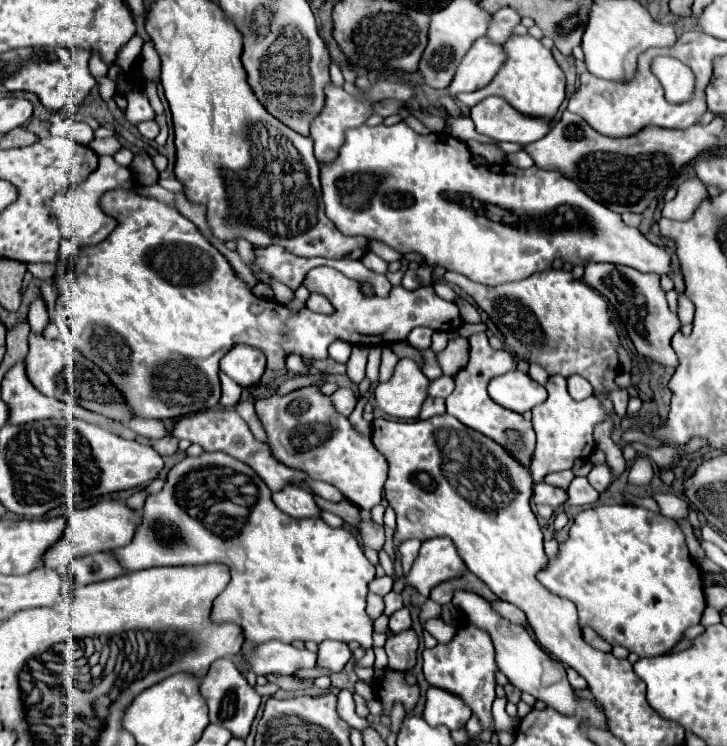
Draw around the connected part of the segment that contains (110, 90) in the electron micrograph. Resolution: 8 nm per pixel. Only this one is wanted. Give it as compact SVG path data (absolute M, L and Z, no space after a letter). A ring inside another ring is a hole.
M108 75L98 77L98 79L96 79L96 83L98 83L98 87L100 87L100 95L102 95L102 99L104 101L112 99L112 95L116 93L116 83L114 83Z

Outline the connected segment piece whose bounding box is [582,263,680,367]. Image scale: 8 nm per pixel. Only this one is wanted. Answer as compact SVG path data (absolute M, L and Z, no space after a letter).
M592 263L586 265L584 277L590 287L600 291L618 311L622 323L626 325L626 331L636 347L636 351L644 357L654 359L662 365L678 365L676 353L670 347L672 335L680 329L680 321L674 313L670 313L664 291L660 289L660 275L656 273L640 273L632 267L624 265L612 265L612 263Z

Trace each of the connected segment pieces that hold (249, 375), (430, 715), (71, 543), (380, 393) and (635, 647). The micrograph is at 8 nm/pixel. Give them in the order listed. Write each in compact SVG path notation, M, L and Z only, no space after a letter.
M248 345L232 347L220 361L220 371L234 379L240 387L250 387L258 383L264 369L266 369L264 353Z
M428 687L426 691L426 705L424 705L424 719L428 725L446 725L448 729L464 727L470 719L472 711L466 707L464 701L456 699L454 693L448 693L438 687Z
M114 499L100 501L88 509L70 509L66 517L68 517L68 527L64 535L60 537L62 541L52 545L52 549L48 549L42 555L42 567L56 569L62 575L68 573L68 565L72 557L84 557L84 553L102 553L104 549L114 551L118 547L128 545L134 537L136 527L140 525L140 513L128 509L124 503L114 501Z
M400 359L392 377L386 383L378 383L374 397L376 405L390 417L396 419L416 419L420 413L420 407L426 399L426 389L428 389L428 379L420 371L420 367L412 359Z
M604 505L578 513L568 541L560 543L558 557L550 559L548 569L540 571L538 579L554 595L568 597L576 605L582 627L594 627L608 643L624 645L638 657L668 653L684 639L688 627L700 623L706 609L700 569L688 553L684 533L672 519L654 515L644 507Z

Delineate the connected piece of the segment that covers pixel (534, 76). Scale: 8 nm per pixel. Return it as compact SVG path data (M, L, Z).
M512 35L512 37L508 37L508 41L502 47L506 53L506 63L504 63L504 67L500 67L496 77L480 91L458 95L458 99L464 105L474 107L478 101L482 101L490 95L498 95L524 115L532 115L532 117L540 117L540 119L554 119L558 107L566 99L566 93L564 93L566 79L564 79L562 69L554 61L550 49L546 49L538 39L534 39L530 35Z

